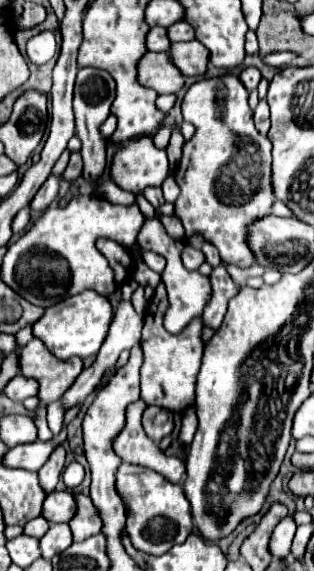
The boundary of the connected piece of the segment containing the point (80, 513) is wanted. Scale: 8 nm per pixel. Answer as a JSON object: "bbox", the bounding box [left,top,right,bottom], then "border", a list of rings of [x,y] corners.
{"bbox":[68,492,100,542],"border":[[[80,492],[72,494],[76,500],[76,514],[68,522],[72,530],[72,540],[82,542],[84,538],[90,538],[92,534],[100,532],[100,518],[96,518],[96,510],[92,506],[92,500]]]}

